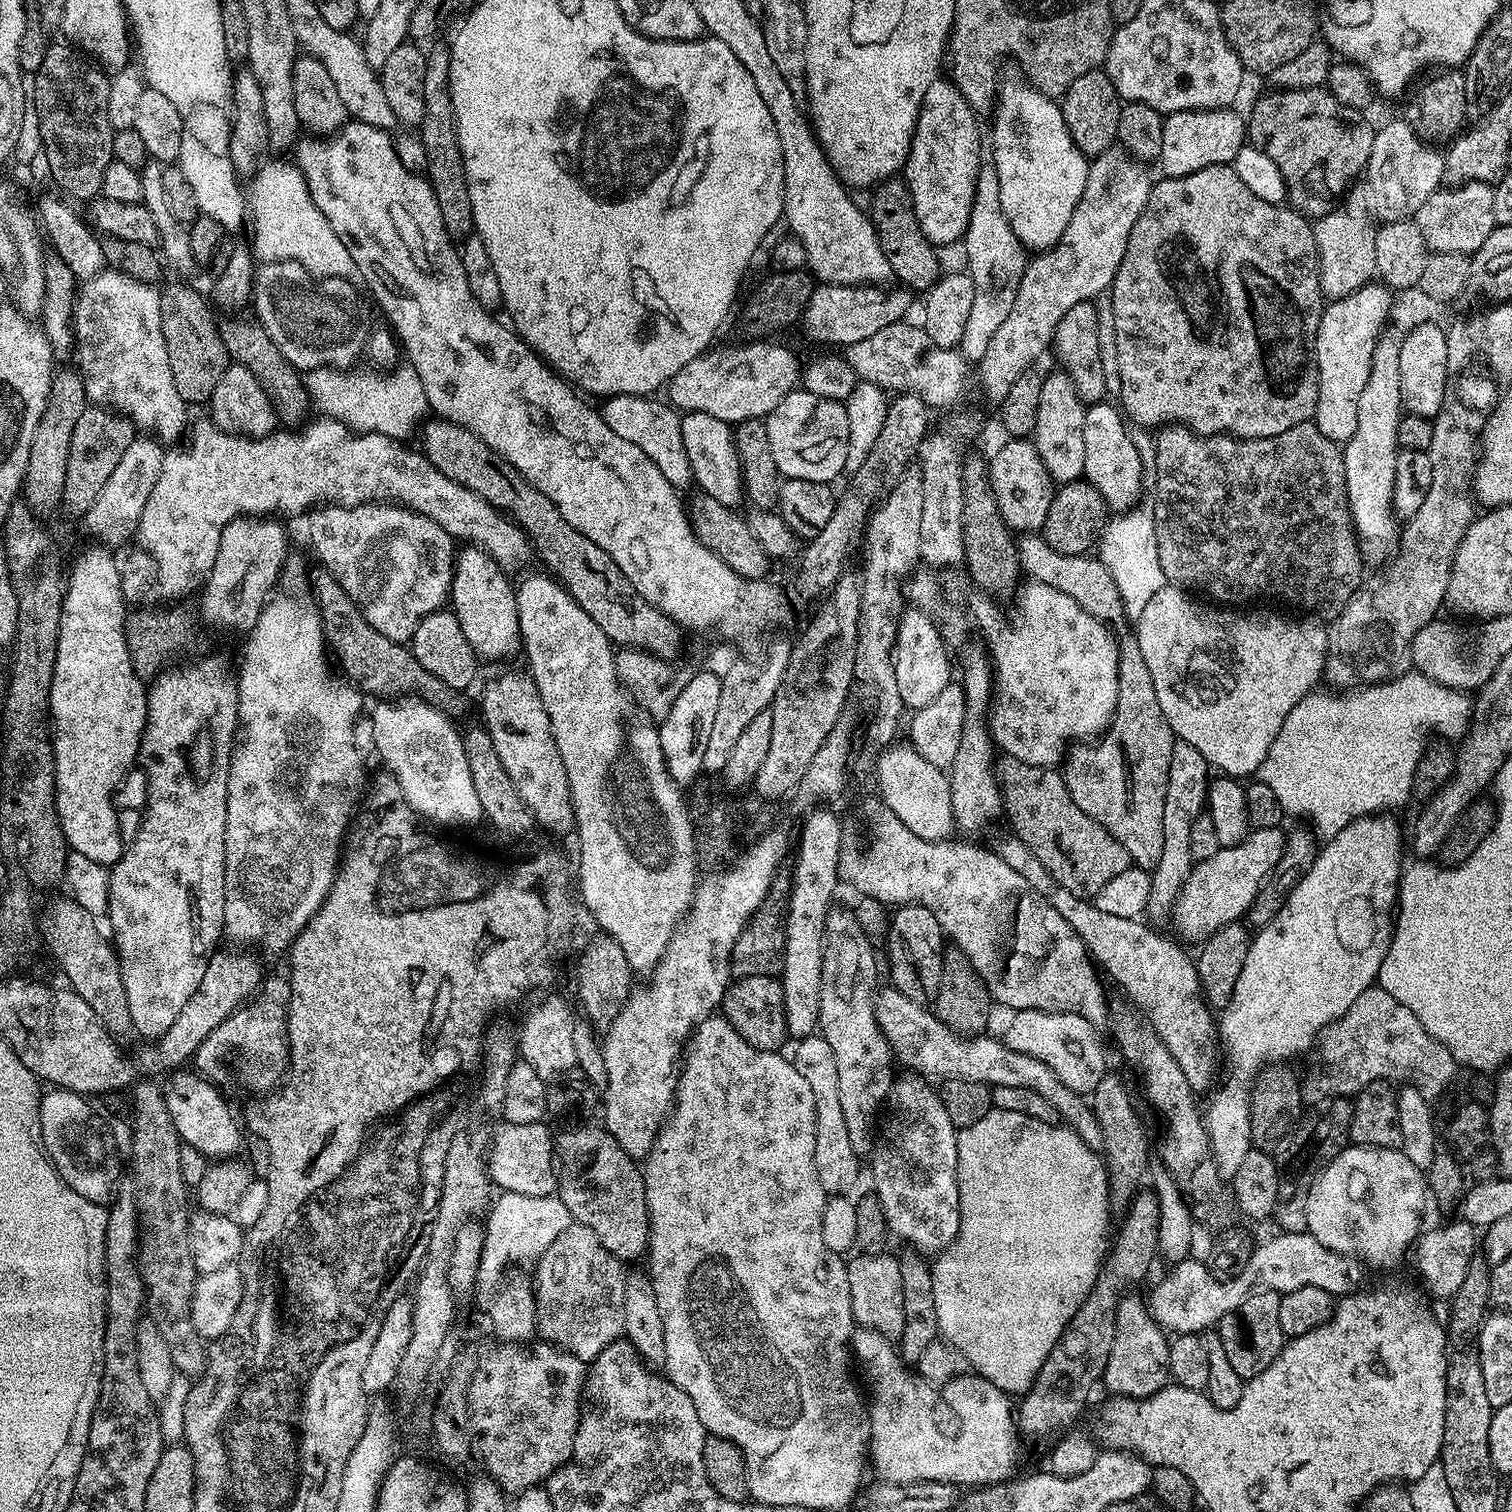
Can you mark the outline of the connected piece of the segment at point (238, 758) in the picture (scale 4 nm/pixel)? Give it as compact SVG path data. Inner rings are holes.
M273 595L264 605L262 614L251 632L247 633L244 644L244 661L238 668L240 685L240 718L239 727L242 735L232 753L232 765L228 771L228 797L226 798L226 886L224 887L224 936L232 939L236 946L256 944L264 940L264 948L268 952L289 951L290 945L314 918L314 914L322 906L328 888L334 882L338 871L338 861L342 856L342 845L346 839L346 829L361 803L366 792L364 784L365 757L354 746L354 726L361 719L360 699L362 693L347 679L339 675L332 676L328 669L330 656L326 651L324 631L320 625L320 613L316 611L316 601L304 596Z

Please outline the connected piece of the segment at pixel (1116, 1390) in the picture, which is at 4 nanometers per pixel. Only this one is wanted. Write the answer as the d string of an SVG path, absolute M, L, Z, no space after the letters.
M1125 1294L1118 1302L1118 1310L1114 1314L1114 1346L1110 1346L1110 1358L1108 1365L1104 1367L1102 1384L1103 1387L1109 1388L1109 1393L1128 1396L1132 1400L1144 1400L1147 1396L1152 1396L1158 1390L1162 1390L1169 1383L1168 1345L1170 1340L1156 1325L1155 1318L1148 1311L1145 1297L1132 1295Z

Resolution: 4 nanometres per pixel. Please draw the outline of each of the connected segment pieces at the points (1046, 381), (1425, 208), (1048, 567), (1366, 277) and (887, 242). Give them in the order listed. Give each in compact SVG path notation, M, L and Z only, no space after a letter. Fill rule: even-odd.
M1055 370L1042 379L1042 391L1038 397L1036 425L1030 437L1033 446L1042 458L1048 475L1057 485L1079 480L1084 475L1086 466L1086 442L1082 439L1085 403L1080 399L1074 382L1067 372Z
M1472 180L1469 184L1444 186L1430 194L1426 202L1422 202L1422 210L1416 212L1414 222L1418 230L1422 230L1422 238L1432 252L1471 257L1498 227L1494 218L1495 197L1496 189L1493 185L1477 180Z
M1024 534L1019 537L1016 552L1020 555L1020 567L1025 577L1035 583L1054 586L1062 590L1062 594L1070 594L1082 610L1086 610L1094 618L1105 622L1125 619L1124 603L1118 594L1118 586L1114 586L1114 578L1095 555L1067 556L1058 554L1044 541L1043 535Z
M1359 186L1349 188L1342 202L1315 221L1314 238L1320 259L1320 291L1329 301L1346 298L1354 294L1354 290L1373 283L1376 276L1376 230L1374 217L1368 210L1368 193Z
M900 178L885 180L883 184L875 185L872 194L870 219L878 234L882 254L886 254L886 262L890 262L893 277L913 293L927 293L940 279L942 269L940 260L936 257L937 249L926 238L926 234L922 234L922 226L918 226L914 202L907 184Z

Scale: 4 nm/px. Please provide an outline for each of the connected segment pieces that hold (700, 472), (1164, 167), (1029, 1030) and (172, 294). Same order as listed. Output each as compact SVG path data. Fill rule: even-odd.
M686 412L680 417L682 426L682 446L686 448L686 458L690 458L690 470L695 487L710 498L722 502L722 506L739 509L745 499L744 479L740 470L740 459L734 439L733 425L714 418L705 412Z
M1199 108L1196 112L1170 112L1162 126L1162 154L1158 167L1164 176L1185 176L1206 166L1232 164L1246 144L1246 120L1226 108Z
M1021 1008L1017 1011L1014 1022L1007 1028L1003 1038L1010 1050L1018 1050L1018 1054L1030 1054L1034 1058L1044 1060L1050 1070L1058 1076L1062 1086L1070 1086L1070 1090L1081 1094L1091 1094L1096 1091L1098 1082L1106 1074L1104 1068L1104 1048L1096 1040L1072 1040L1068 1032L1059 1036L1063 1028L1074 1023L1073 1017L1068 1014L1044 1014L1036 1016L1036 1008Z
M172 284L160 294L160 313L162 314L162 338L166 338L166 354L170 354L170 370L174 374L174 386L178 386L178 394L185 404L207 405L214 394L214 386L228 369L230 357L220 337L217 317L212 317L212 308L204 301L204 296L196 288L188 284Z

